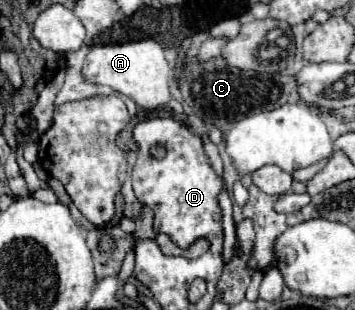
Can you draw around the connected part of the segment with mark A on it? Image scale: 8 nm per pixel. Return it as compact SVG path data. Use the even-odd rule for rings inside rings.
M155 39L95 45L91 47L83 63L83 75L87 81L109 85L111 89L131 97L143 109L157 109L167 105L167 101L171 99L167 85L169 73L171 69L167 65L163 47Z

